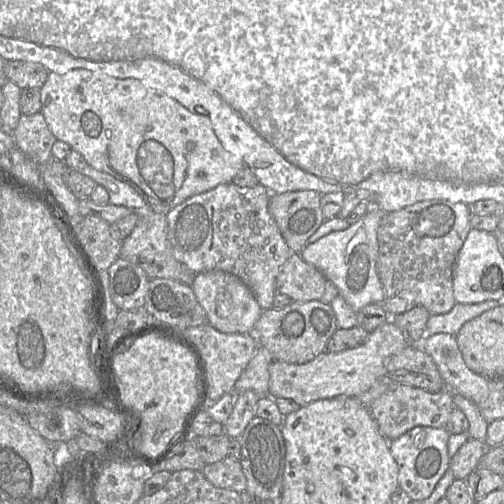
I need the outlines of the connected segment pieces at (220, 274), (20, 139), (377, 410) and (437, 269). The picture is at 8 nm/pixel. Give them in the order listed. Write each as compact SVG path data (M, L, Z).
M221 270L197 273L192 283L197 300L203 307L207 323L227 334L253 333L263 309L251 289L237 276Z
M41 111L32 115L22 114L12 136L15 145L36 163L46 164L52 158L52 146L57 138L52 133Z
M396 384L389 392L376 399L367 408L375 419L382 435L388 441L391 441L414 427L446 427L450 414L455 407L453 395L449 391L431 393L407 384Z
M446 200L423 201L384 215L377 233L376 270L385 294L382 306L390 317L416 306L423 306L430 315L445 314L454 307L454 266L471 230L471 217L468 205Z

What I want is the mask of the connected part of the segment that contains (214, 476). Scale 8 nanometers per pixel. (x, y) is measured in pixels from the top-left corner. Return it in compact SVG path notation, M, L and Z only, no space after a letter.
M227 456L215 463L206 464L202 473L215 487L246 492L247 480L240 460Z

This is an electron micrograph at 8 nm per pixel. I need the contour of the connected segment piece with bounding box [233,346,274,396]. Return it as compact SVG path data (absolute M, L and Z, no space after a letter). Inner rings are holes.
M258 346L253 357L238 378L233 392L237 394L252 390L259 396L269 395L269 366L273 360L268 349Z

